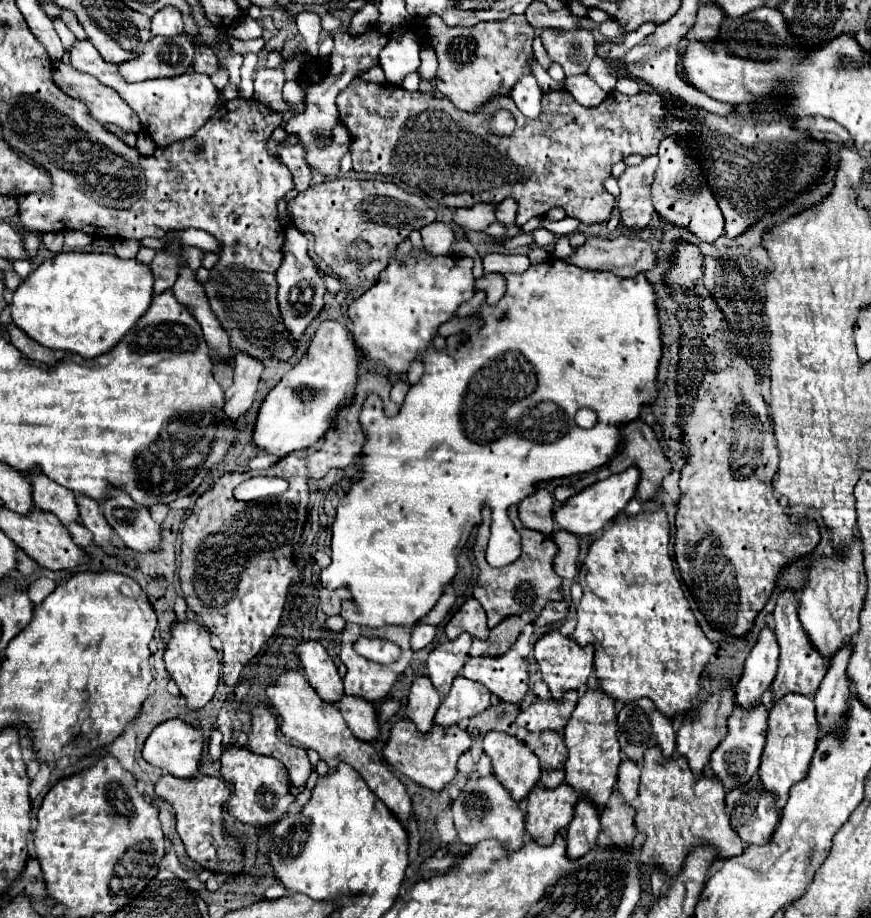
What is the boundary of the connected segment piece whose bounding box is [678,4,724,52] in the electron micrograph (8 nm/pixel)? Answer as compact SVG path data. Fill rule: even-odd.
M714 4L700 6L696 24L688 32L688 36L680 40L678 52L684 52L688 42L694 42L694 40L702 40L704 44L712 44L716 40L716 34L718 34L718 28L720 28L722 20L724 20L724 12L718 6L714 6Z

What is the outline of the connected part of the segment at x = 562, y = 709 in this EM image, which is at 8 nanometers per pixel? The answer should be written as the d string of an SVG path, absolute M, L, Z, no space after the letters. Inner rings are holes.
M570 690L564 694L564 700L538 700L530 708L526 708L518 718L516 724L526 728L528 732L544 732L544 730L562 730L570 716L572 710L576 708L578 702L578 692Z

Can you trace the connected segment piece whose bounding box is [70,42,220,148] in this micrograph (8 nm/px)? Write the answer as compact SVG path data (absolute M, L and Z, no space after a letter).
M76 42L76 46L70 50L70 62L76 70L92 74L102 84L114 88L120 94L120 98L138 114L142 126L152 136L158 148L164 148L182 138L192 138L196 130L202 128L212 114L216 114L216 108L220 108L220 92L216 90L208 74L186 72L174 78L126 82L120 76L118 68L102 60L98 50L90 42Z

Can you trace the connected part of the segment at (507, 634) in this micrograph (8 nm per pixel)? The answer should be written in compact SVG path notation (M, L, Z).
M508 616L502 620L496 628L490 630L488 640L476 640L472 642L470 656L502 656L502 652L508 652L516 638L522 634L524 626L534 620L520 620L518 616Z

